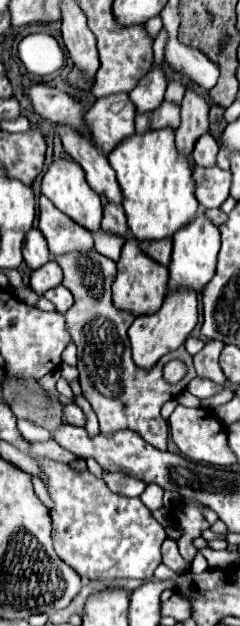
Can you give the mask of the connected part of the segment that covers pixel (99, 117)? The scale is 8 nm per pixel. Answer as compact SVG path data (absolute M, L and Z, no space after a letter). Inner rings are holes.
M126 92L98 98L86 114L94 144L98 144L104 152L110 152L120 144L120 140L132 136L136 116L134 108L136 106Z

